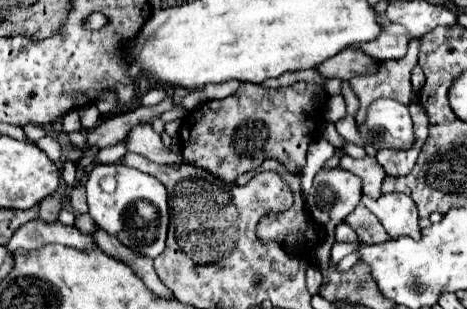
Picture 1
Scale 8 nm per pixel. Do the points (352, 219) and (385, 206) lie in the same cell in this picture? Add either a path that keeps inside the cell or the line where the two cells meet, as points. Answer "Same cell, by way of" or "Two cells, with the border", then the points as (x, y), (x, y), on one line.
Two cells, with the border (360, 203), (363, 203), (373, 212), (379, 219), (379, 222), (381, 222), (382, 227), (385, 227), (391, 239)

